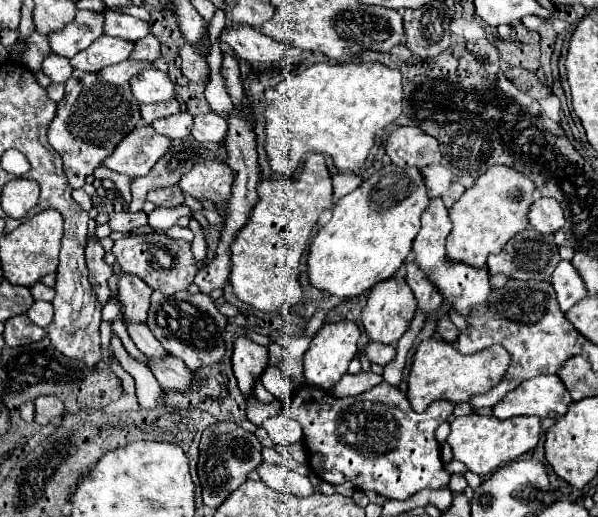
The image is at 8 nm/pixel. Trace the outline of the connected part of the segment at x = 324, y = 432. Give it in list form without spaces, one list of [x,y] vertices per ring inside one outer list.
[[[382,381],[380,385],[354,397],[334,397],[318,387],[304,385],[294,393],[286,415],[302,425],[304,445],[308,449],[308,465],[320,479],[332,485],[350,481],[360,491],[376,491],[386,499],[406,501],[422,489],[442,489],[450,485],[452,475],[444,469],[440,459],[436,429],[454,413],[454,407],[456,405],[450,401],[434,401],[424,413],[416,413],[402,389]]]

